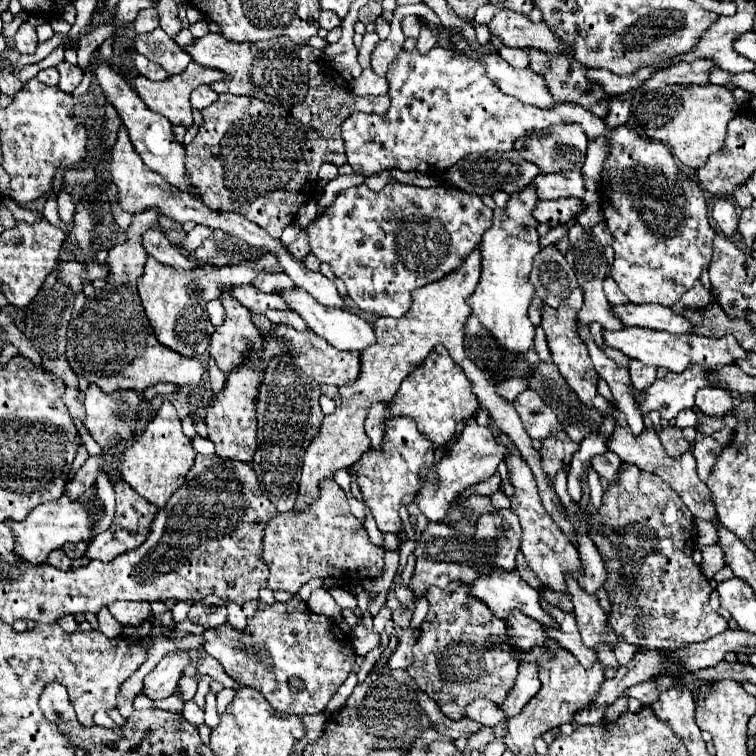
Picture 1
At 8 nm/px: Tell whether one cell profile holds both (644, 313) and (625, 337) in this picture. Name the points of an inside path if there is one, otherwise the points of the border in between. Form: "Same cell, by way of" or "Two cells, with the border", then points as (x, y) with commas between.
Two cells, with the border (623, 327), (651, 328), (652, 330), (661, 330), (671, 332), (674, 334), (692, 333)

